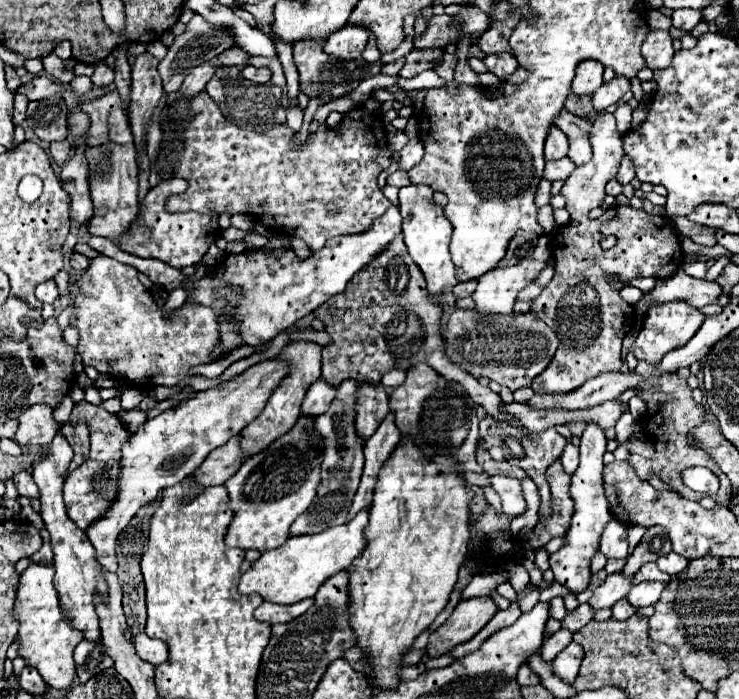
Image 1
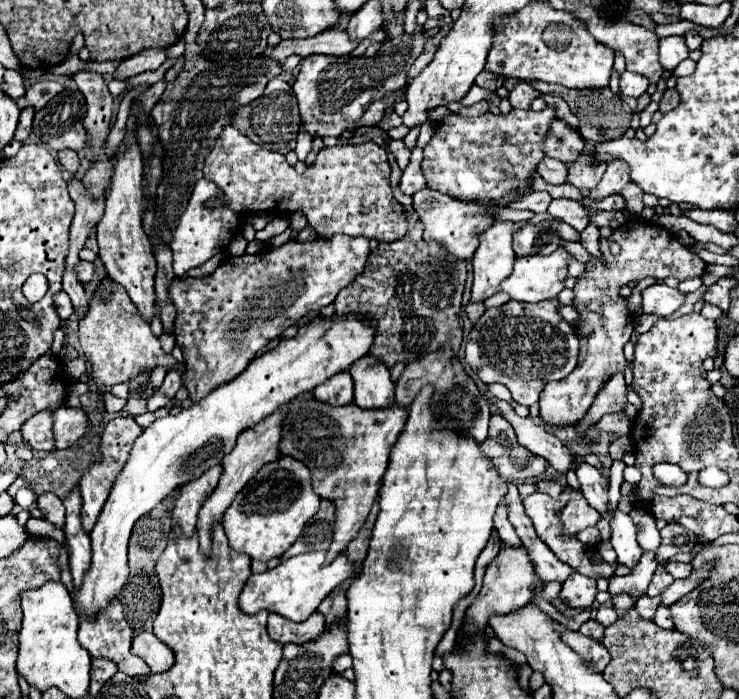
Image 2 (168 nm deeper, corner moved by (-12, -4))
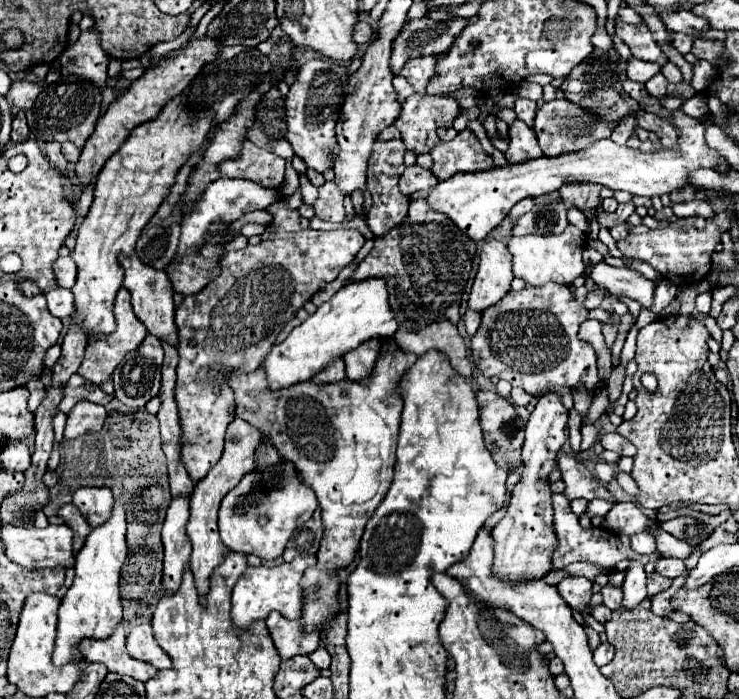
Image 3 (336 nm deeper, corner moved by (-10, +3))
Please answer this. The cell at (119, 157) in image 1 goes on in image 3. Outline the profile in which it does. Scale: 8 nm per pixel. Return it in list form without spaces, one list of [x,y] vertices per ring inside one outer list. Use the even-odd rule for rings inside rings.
[[[136,253],[120,255],[118,261],[120,261],[124,275],[126,275],[124,287],[132,295],[132,307],[134,307],[136,317],[144,323],[148,333],[154,333],[156,337],[176,345],[178,331],[176,331],[176,325],[174,325],[174,301],[172,301],[172,287],[170,287],[168,275],[164,271],[158,271],[158,269],[152,269],[150,265],[146,265]]]

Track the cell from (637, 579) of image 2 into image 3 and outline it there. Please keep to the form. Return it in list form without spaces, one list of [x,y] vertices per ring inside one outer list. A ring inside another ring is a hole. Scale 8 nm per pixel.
[[[650,533],[632,535],[630,541],[632,541],[632,549],[634,549],[636,553],[642,553],[642,555],[652,555],[652,553],[656,553],[656,539],[654,539],[654,535],[650,535]]]

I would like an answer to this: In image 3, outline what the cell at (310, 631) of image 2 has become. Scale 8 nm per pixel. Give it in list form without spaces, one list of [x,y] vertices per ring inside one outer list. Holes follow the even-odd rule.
[[[272,611],[266,619],[270,637],[280,653],[282,659],[294,657],[294,655],[310,655],[320,647],[320,635],[318,629],[304,631],[300,619],[286,619],[278,611]]]

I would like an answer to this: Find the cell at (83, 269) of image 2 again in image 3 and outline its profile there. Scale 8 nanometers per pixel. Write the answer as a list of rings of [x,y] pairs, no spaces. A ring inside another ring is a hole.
[[[70,255],[58,257],[58,261],[54,263],[54,275],[56,275],[60,287],[72,289],[76,283],[76,273],[78,273],[78,267]]]

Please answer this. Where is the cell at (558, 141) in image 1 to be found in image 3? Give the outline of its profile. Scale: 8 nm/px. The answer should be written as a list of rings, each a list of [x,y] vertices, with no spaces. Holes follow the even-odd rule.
[[[556,99],[556,101],[544,103],[538,109],[536,121],[534,121],[534,133],[538,137],[540,149],[548,157],[558,157],[562,153],[572,153],[572,151],[584,149],[586,145],[590,145],[596,139],[610,137],[614,127],[616,125],[602,125],[602,121],[598,121],[592,113],[586,113],[584,109],[580,109],[578,105],[572,105],[566,99]]]

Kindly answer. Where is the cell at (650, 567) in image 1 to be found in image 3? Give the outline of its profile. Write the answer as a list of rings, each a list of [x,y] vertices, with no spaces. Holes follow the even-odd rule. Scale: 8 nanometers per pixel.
[[[656,571],[648,575],[648,595],[650,597],[656,595],[656,593],[660,593],[660,591],[664,591],[664,589],[668,589],[670,585],[672,585],[672,579],[668,579],[664,575],[658,575]]]

